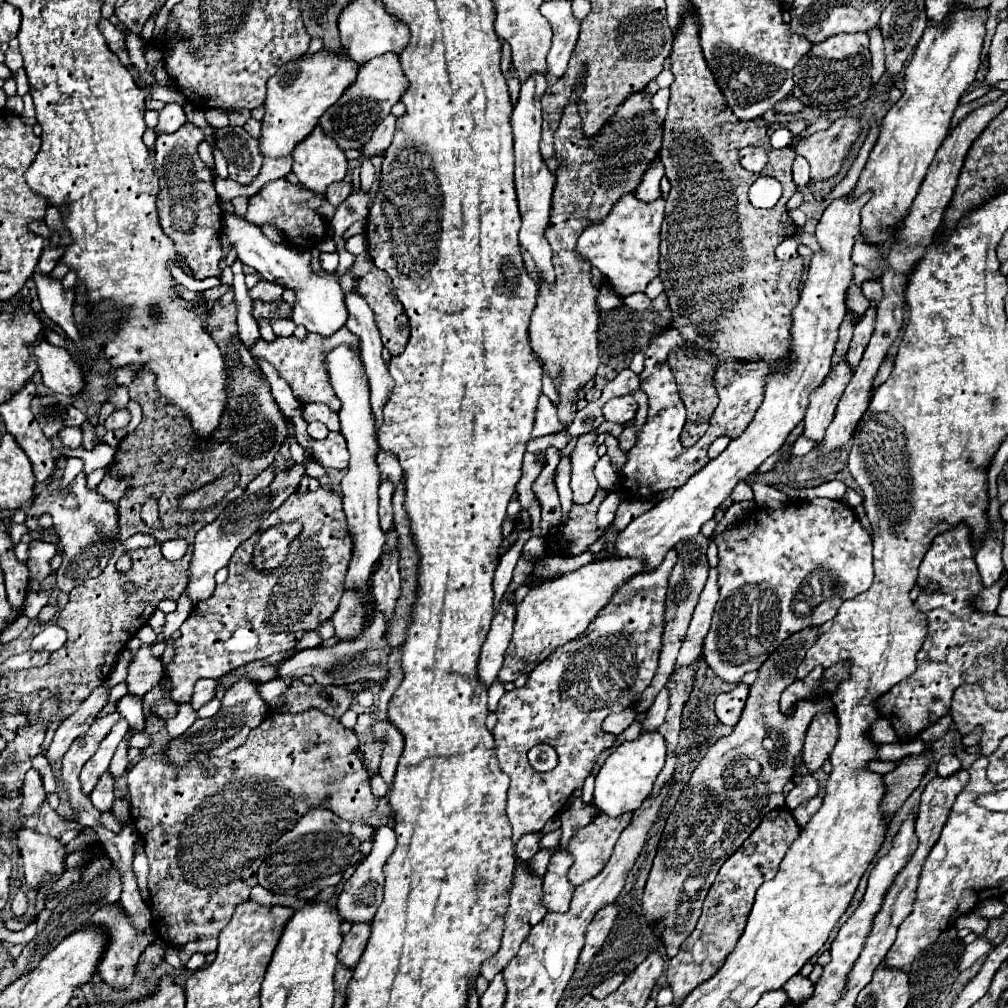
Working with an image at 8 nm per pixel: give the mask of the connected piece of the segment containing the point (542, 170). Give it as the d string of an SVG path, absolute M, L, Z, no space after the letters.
M531 73L521 83L521 93L517 105L511 115L513 127L513 153L515 153L515 189L517 201L521 211L521 231L519 231L519 245L521 249L529 251L535 261L535 281L537 283L555 283L555 271L551 265L551 245L545 237L547 221L551 219L551 193L555 189L555 175L547 169L541 153L539 153L539 137L541 137L541 97L547 89L549 81L545 73Z

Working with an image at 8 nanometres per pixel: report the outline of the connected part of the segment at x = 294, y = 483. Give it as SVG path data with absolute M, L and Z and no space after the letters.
M291 465L289 471L283 471L283 473L277 473L277 477L273 479L273 483L267 487L267 489L261 489L257 493L243 493L239 499L235 499L233 503L229 503L221 513L219 517L205 525L201 531L197 531L195 535L195 543L193 543L193 557L191 557L191 563L189 563L189 581L187 581L187 587L185 587L185 593L187 597L191 599L191 605L195 607L199 601L205 601L207 597L211 597L211 593L215 591L215 573L227 565L227 561L231 559L233 551L243 543L247 541L259 527L261 527L261 521L273 511L277 509L287 497L289 493L299 487L301 483L301 477L303 477L305 469L301 465Z

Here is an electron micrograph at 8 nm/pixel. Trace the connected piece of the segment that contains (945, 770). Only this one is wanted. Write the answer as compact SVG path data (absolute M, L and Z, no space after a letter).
M943 755L941 759L939 759L939 763L937 763L937 773L941 775L941 777L949 777L949 775L953 775L953 773L957 773L961 769L961 761L955 757L955 755Z

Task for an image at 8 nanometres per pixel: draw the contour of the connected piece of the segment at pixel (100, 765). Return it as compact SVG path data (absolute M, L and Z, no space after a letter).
M121 719L121 721L111 729L111 733L103 739L103 743L101 743L99 749L95 751L95 755L83 765L79 779L81 779L81 787L83 787L83 791L85 791L87 795L91 793L91 789L95 787L95 783L99 781L99 777L107 771L109 761L111 761L111 757L113 757L117 745L119 745L119 741L127 735L127 731L129 731L129 725L127 725L125 719Z

